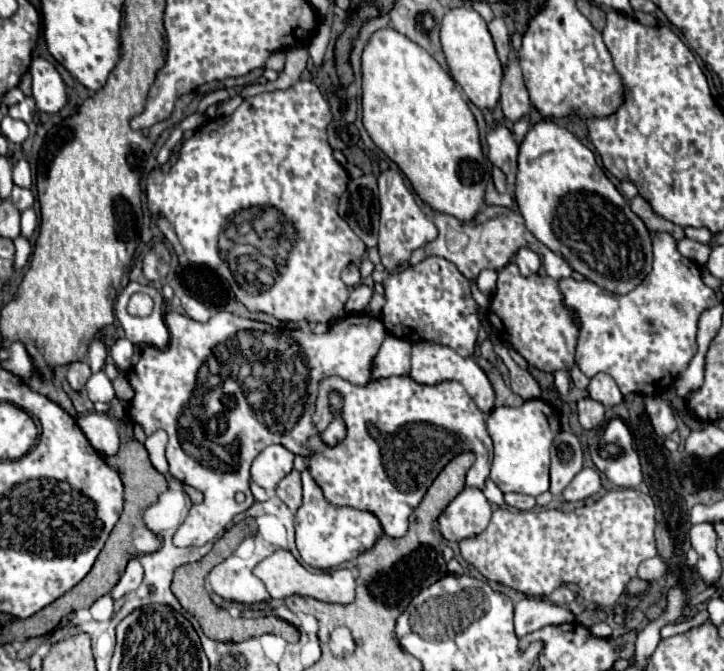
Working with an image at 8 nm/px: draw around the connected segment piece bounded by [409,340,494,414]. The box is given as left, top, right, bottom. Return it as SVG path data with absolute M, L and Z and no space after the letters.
M425 340L413 342L409 375L420 384L438 384L438 382L444 382L444 380L456 380L466 388L470 398L476 402L476 406L484 414L490 414L492 408L494 408L494 390L492 390L484 370L474 362L474 358L464 358L464 356L456 354L450 346L442 346L442 344L434 344L434 342Z

